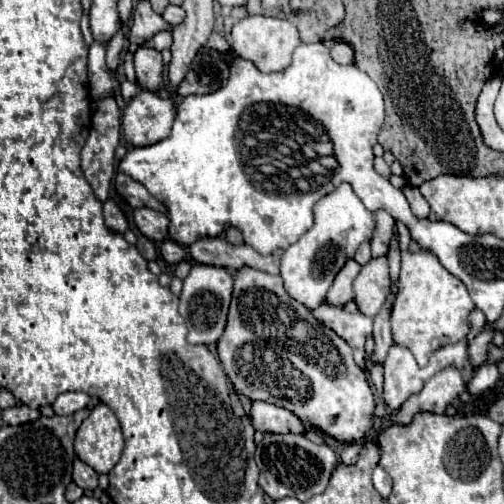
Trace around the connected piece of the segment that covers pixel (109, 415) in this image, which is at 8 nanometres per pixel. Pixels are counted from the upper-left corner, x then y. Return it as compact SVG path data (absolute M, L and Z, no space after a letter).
M99 403L77 431L75 453L97 473L109 473L117 465L121 451L123 433L119 419L105 403Z

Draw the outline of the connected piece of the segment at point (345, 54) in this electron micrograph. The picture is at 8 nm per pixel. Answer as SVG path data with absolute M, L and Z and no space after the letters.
M335 43L331 47L331 57L341 65L349 65L351 63L351 47L347 43Z

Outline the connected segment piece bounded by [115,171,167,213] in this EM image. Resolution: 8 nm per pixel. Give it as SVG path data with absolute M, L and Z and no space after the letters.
M121 171L115 175L115 187L131 207L149 207L149 209L157 209L159 213L167 213L165 203L157 201L139 181L135 181L133 177Z

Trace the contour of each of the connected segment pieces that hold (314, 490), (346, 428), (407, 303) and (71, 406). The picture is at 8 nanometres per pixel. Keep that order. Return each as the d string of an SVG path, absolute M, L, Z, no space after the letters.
M267 433L257 445L255 463L261 471L259 487L271 499L283 499L287 495L293 495L299 501L307 501L309 497L325 491L331 471L337 465L337 457L329 445L315 445L303 435Z
M241 267L235 271L233 283L235 289L229 309L229 321L223 337L217 343L217 353L235 391L249 397L251 401L265 401L289 409L309 425L325 431L339 441L353 443L363 439L365 433L371 429L375 399L365 371L353 361L351 347L335 331L317 321L311 309L289 297L279 275Z
M425 249L417 253L401 253L399 293L391 313L391 329L393 341L405 345L415 355L419 365L425 365L435 349L457 343L467 335L467 315L473 307L475 305L467 293L467 287L437 261L437 255Z
M75 391L75 393L61 393L57 397L57 401L53 403L53 409L57 415L73 415L79 409L85 409L89 403L89 395L83 391Z

